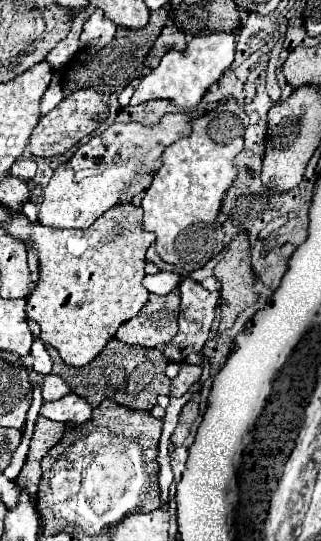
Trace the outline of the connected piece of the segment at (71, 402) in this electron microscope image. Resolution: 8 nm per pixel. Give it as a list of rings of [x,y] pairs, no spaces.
[[[67,393],[59,401],[45,401],[39,413],[51,421],[85,423],[91,417],[91,405],[87,405],[87,401],[83,401],[79,395]]]

